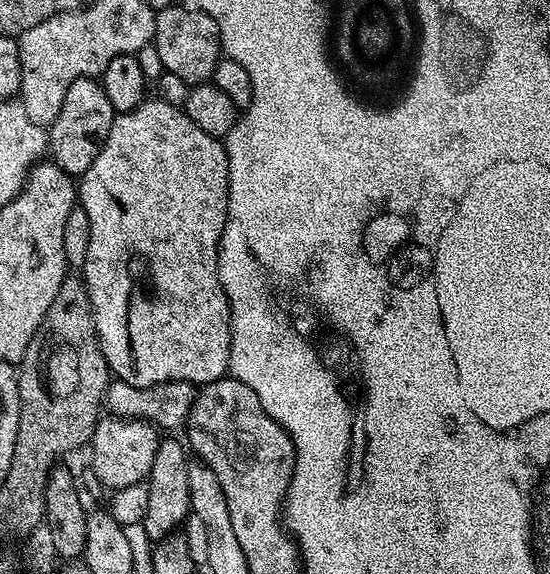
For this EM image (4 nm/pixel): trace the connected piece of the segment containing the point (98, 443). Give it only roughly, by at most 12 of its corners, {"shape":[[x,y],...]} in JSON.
{"shape":[[101,417],[92,470],[109,491],[145,481],[162,434],[141,418]]}

